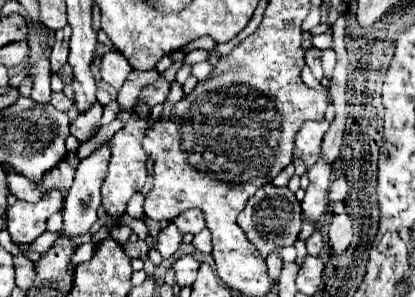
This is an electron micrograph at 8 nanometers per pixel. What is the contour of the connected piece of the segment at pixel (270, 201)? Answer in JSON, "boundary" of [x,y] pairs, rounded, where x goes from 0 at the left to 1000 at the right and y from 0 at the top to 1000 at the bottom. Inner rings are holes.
{"boundary":[[[641,616],[636,630],[627,630],[602,663],[593,704],[573,724],[573,758],[583,771],[593,771],[598,805],[612,811],[622,845],[631,859],[646,859],[646,852],[655,852],[655,845],[665,845],[675,832],[708,825],[708,811],[718,805],[718,785],[723,785],[723,764],[728,764],[723,684],[718,684],[718,670],[708,663],[708,650],[694,630],[660,630],[655,616]]]}

